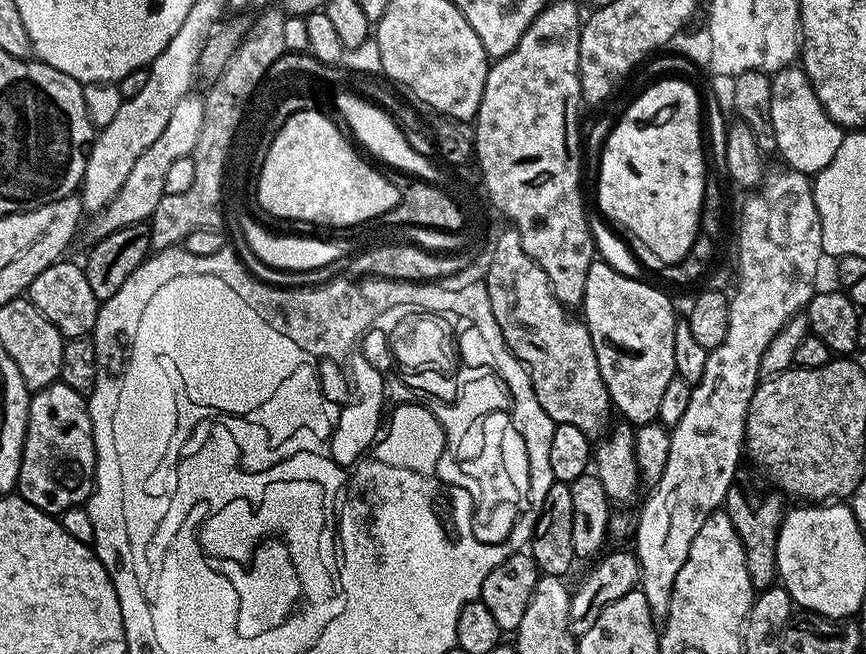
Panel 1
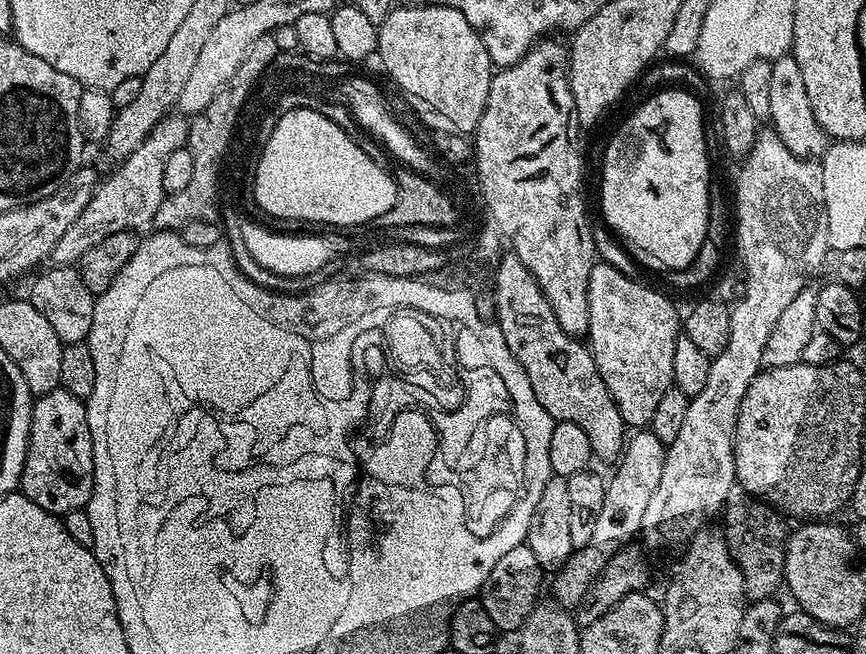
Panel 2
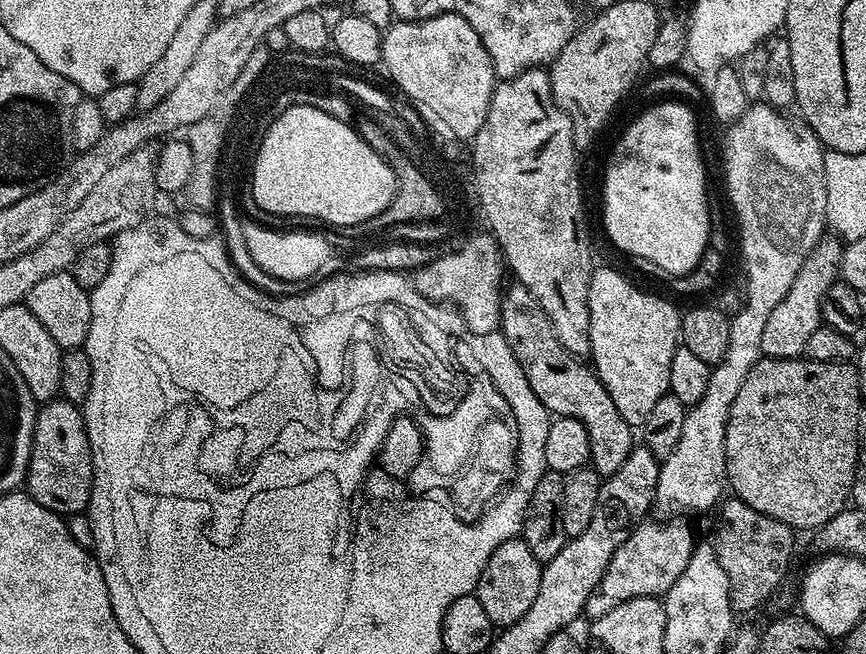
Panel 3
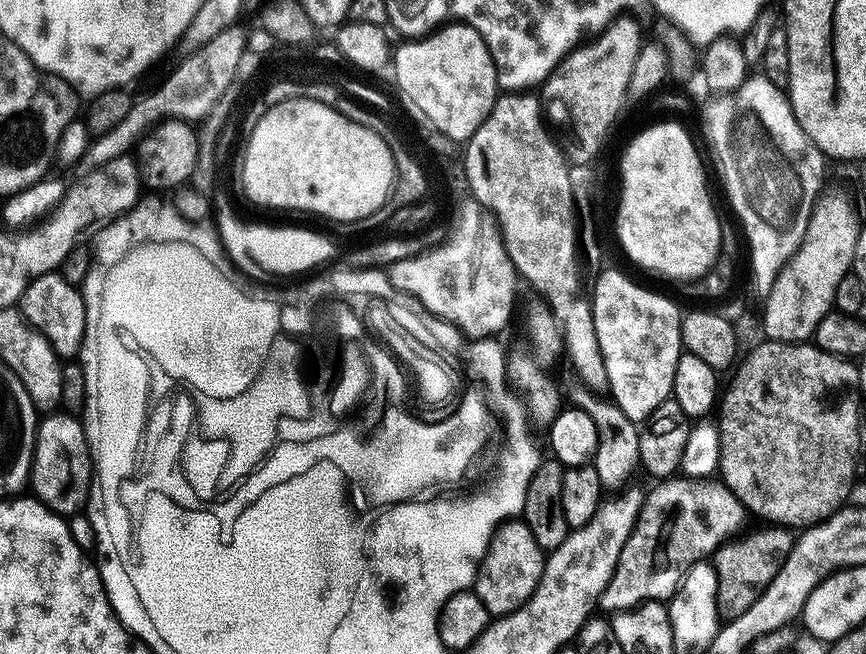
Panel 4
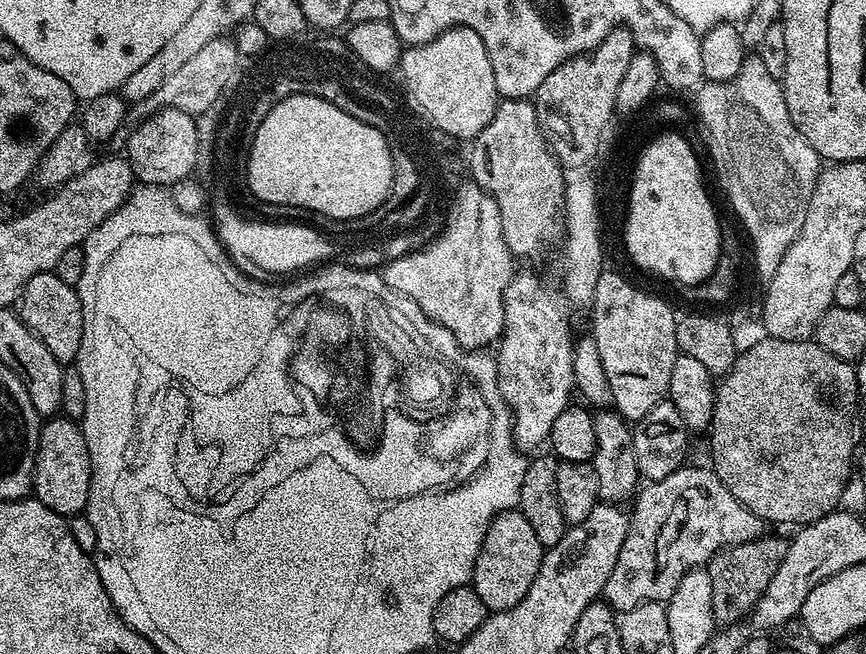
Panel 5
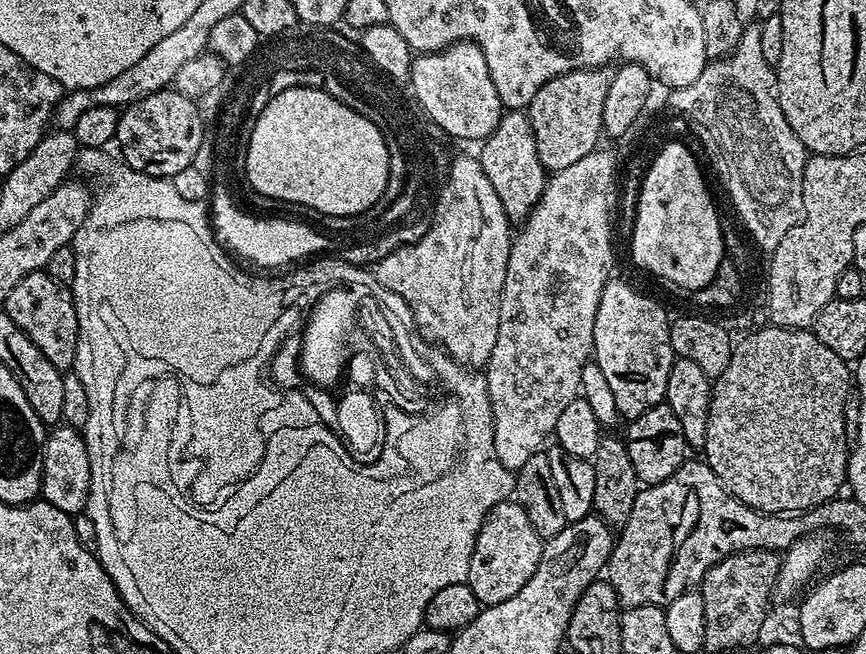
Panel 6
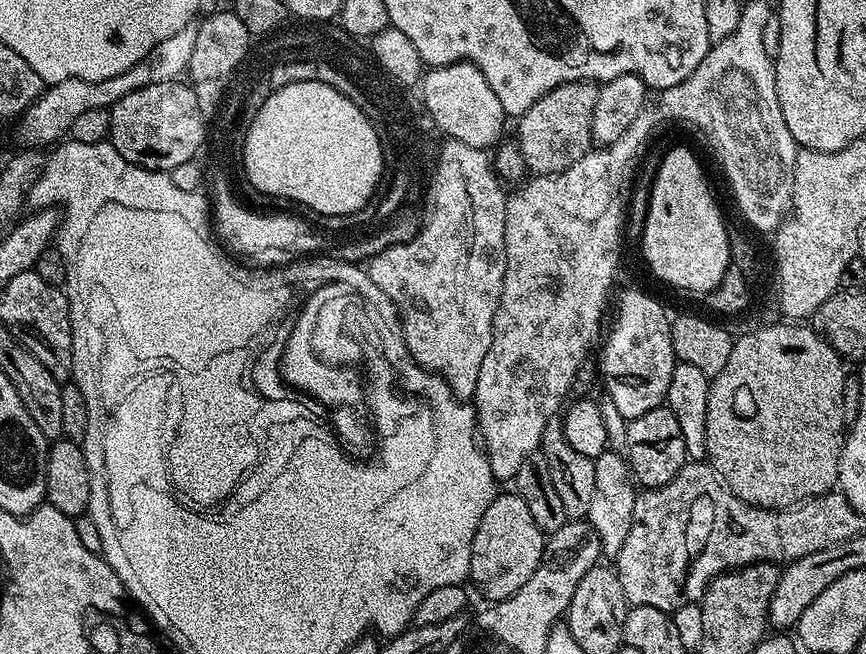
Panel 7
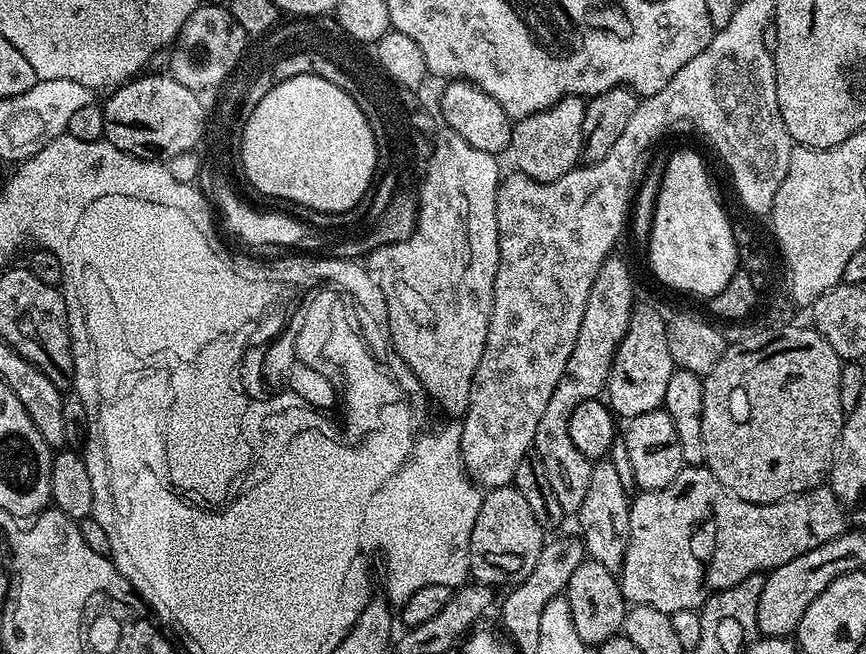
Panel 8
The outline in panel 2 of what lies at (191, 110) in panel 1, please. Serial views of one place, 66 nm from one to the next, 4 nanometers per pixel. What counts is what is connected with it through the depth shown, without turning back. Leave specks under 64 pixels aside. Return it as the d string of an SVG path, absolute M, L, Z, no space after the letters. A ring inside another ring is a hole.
M169 114L154 126L154 130L126 159L119 161L118 166L108 177L101 179L96 192L90 198L86 210L70 222L66 234L58 238L50 260L56 266L72 266L80 261L82 254L90 250L90 246L98 246L102 238L110 238L110 234L141 230L152 224L154 214L158 214L158 206L162 206L166 195L162 186L162 170L166 170L166 158L174 154L174 150L185 147L188 142L189 121L180 114Z

